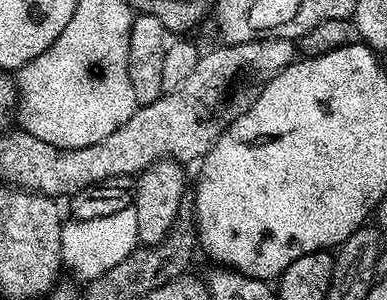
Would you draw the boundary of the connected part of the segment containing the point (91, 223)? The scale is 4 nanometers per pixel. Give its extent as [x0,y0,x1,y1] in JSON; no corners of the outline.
[60,206,139,282]

